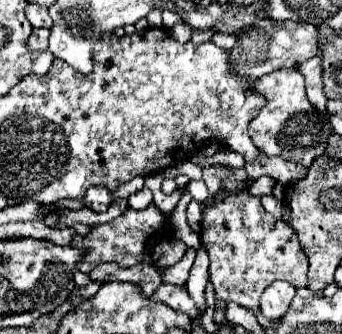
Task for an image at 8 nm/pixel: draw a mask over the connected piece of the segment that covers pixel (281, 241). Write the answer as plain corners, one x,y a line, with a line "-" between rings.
240,190
204,210
202,246
209,258
209,281
216,288
216,300
238,302
250,312
258,312
260,294
274,282
286,280
292,286
308,284
308,258
302,252
292,226
268,214
260,198

